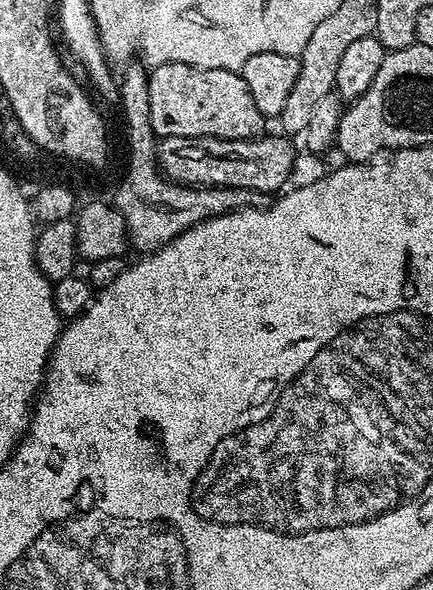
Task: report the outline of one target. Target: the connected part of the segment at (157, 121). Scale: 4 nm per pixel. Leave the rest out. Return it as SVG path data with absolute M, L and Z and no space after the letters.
M181 62L156 64L147 77L149 122L156 137L212 136L222 140L254 140L264 135L265 118L239 72L198 68Z

